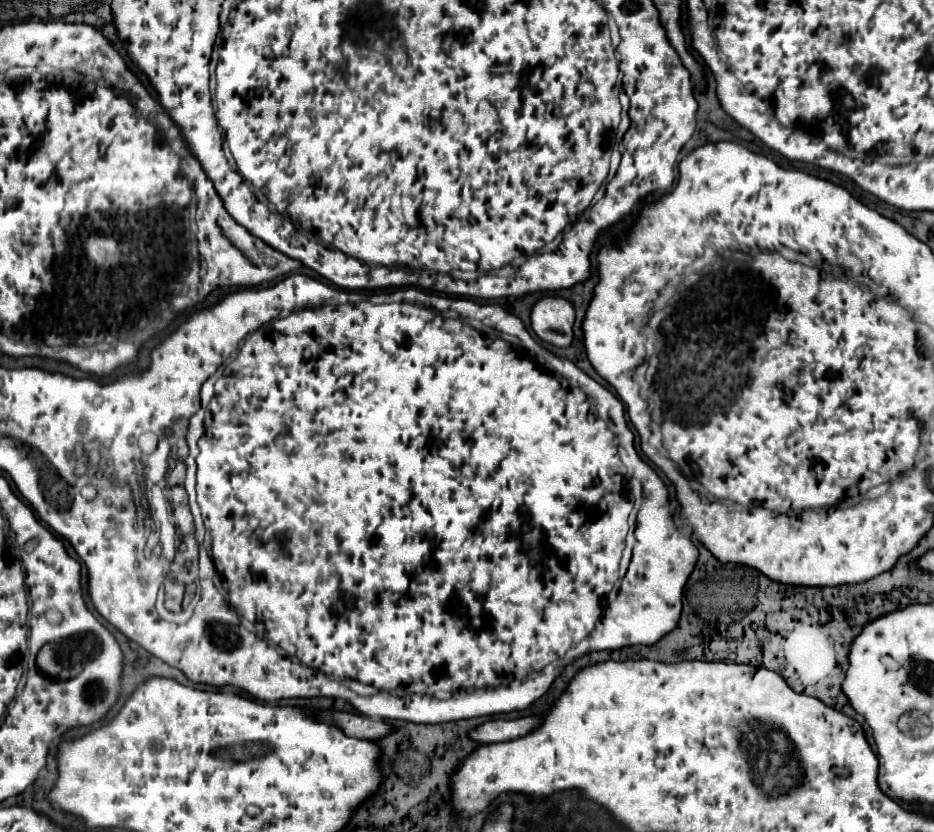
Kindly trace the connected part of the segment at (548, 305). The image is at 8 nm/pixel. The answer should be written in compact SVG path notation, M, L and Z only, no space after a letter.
M542 296L530 312L530 326L536 336L554 346L570 346L574 308L562 296Z

